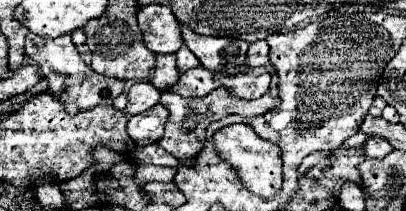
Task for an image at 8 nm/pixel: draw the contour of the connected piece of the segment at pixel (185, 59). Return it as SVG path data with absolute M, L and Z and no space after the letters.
M182 46L182 48L176 52L176 58L178 58L178 70L180 70L180 72L186 72L186 70L190 70L190 68L200 66L198 58L196 58L186 46Z

